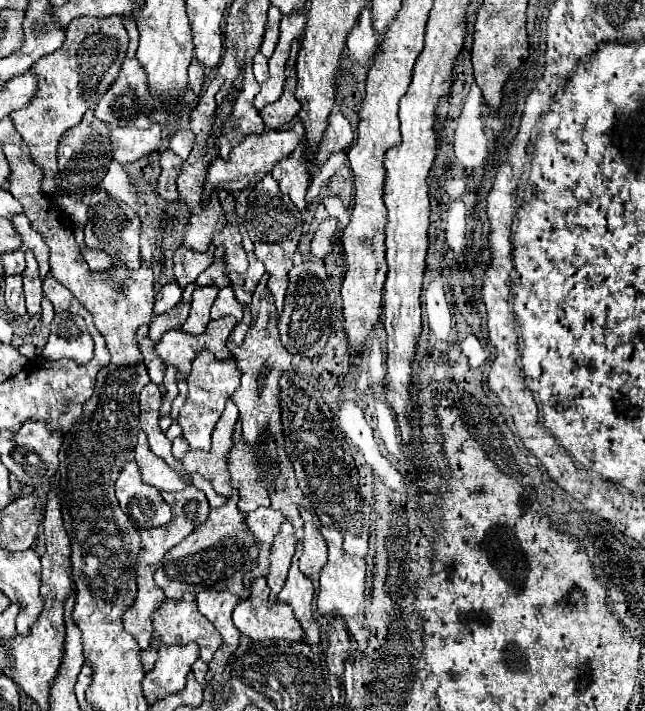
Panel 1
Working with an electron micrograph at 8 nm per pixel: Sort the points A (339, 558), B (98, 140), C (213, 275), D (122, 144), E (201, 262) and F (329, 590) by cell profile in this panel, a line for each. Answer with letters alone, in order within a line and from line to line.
A F
B
C
D
E

